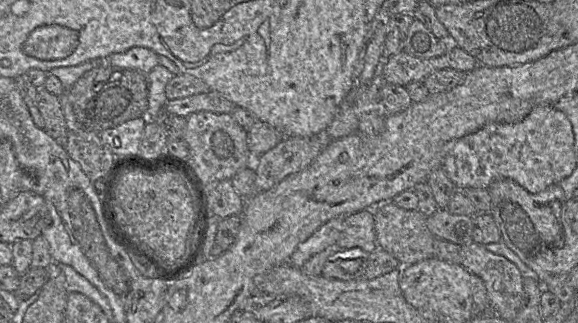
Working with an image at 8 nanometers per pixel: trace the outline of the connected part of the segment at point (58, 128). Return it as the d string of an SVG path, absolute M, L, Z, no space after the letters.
M44 87L37 88L37 108L44 122L42 128L62 147L67 143L67 128L59 98Z

